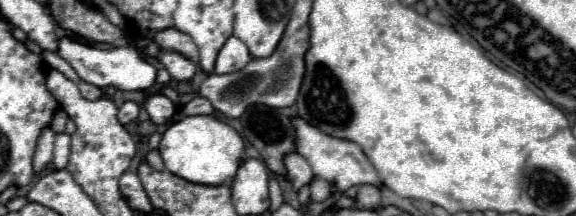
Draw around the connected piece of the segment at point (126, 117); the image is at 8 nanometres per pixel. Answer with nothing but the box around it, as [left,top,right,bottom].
[118,101,140,125]

